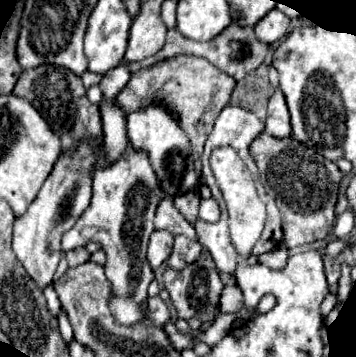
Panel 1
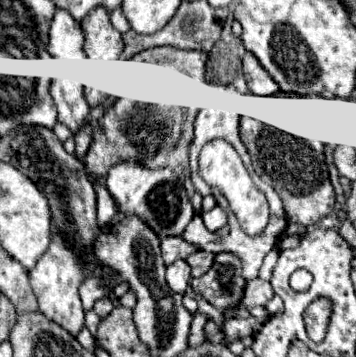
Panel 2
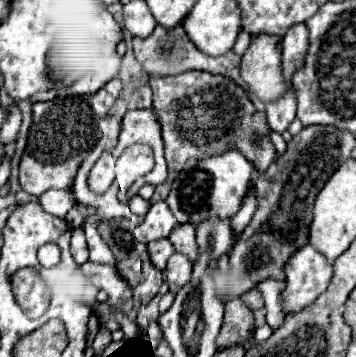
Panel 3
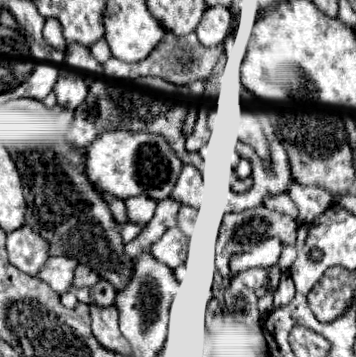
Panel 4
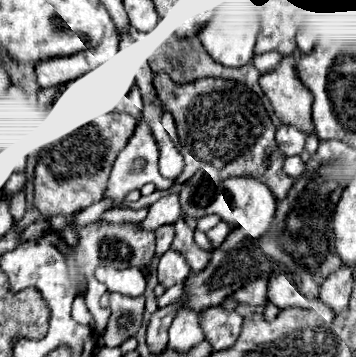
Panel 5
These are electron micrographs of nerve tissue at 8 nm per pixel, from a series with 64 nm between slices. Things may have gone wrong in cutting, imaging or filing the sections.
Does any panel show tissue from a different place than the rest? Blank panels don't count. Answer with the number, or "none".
none

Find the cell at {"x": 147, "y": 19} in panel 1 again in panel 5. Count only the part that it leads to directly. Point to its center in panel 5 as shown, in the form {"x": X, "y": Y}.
{"x": 291, "y": 101}

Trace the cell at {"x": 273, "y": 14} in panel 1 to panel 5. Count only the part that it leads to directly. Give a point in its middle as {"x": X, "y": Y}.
{"x": 143, "y": 18}

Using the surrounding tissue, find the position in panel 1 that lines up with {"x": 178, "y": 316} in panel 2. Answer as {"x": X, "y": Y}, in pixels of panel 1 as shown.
{"x": 142, "y": 298}

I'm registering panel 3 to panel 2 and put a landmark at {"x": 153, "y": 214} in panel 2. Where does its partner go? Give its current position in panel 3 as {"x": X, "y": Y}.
{"x": 200, "y": 192}

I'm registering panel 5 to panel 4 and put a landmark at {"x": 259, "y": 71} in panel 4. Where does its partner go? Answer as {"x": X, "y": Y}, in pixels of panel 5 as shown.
{"x": 102, "y": 45}

